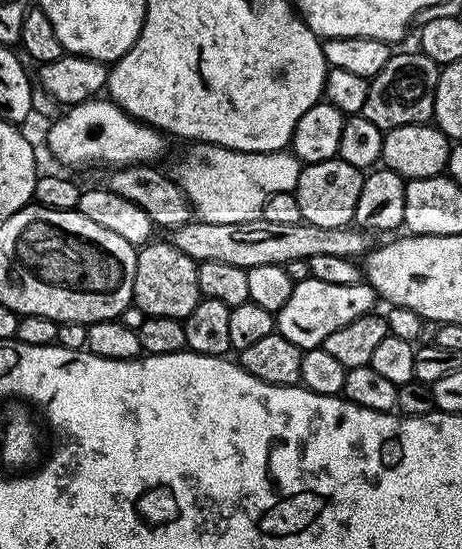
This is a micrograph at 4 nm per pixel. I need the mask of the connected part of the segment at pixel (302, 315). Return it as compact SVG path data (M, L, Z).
M311 276L306 282L298 282L292 285L290 298L286 306L275 313L276 331L294 342L301 350L321 347L334 330L342 330L342 326L350 326L354 318L362 318L373 311L378 304L376 291L367 282L361 282L354 286L334 286L331 282L322 282Z

